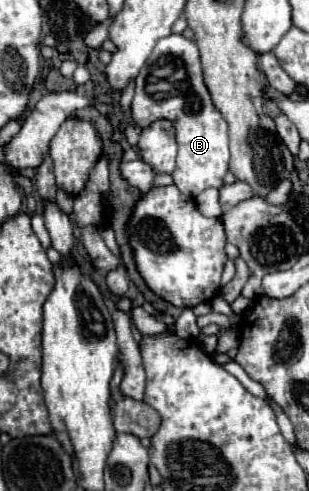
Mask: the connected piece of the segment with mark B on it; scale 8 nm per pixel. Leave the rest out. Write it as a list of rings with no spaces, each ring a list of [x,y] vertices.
[[[170,34],[154,46],[144,68],[136,76],[132,118],[142,128],[156,118],[170,118],[176,124],[178,158],[172,178],[180,192],[186,196],[198,196],[208,186],[224,186],[224,174],[228,172],[230,158],[228,124],[212,104],[202,80],[202,64],[194,40],[188,40],[182,34]]]

